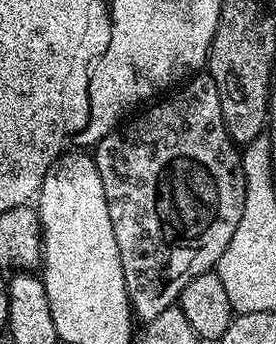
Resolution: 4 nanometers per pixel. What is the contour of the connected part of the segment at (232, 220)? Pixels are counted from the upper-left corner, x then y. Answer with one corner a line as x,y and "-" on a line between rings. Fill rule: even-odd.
194,75
186,79
176,90
170,91
164,98
150,103
146,108
149,108
146,112
138,111
137,117
134,115
126,119
124,123
106,134
91,152
95,166
99,166
99,178
103,178
103,194
109,203
111,226
115,230
115,242
119,246
119,258
123,266
123,278
127,282
129,302
133,305
134,317
141,322
159,318
163,310
174,307
181,299
183,286
187,286
187,282
191,282
193,276
216,269
223,250
227,250
227,242
231,242
231,234
235,234
235,226
239,226
239,218
243,218
245,201
245,175
241,169
241,152
238,145
234,144
233,139
227,134
227,126
223,122
223,110
219,102
219,90
212,76

